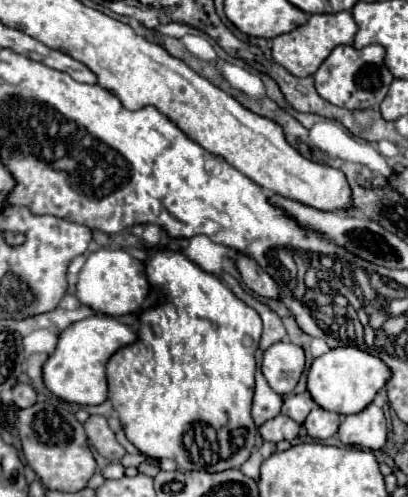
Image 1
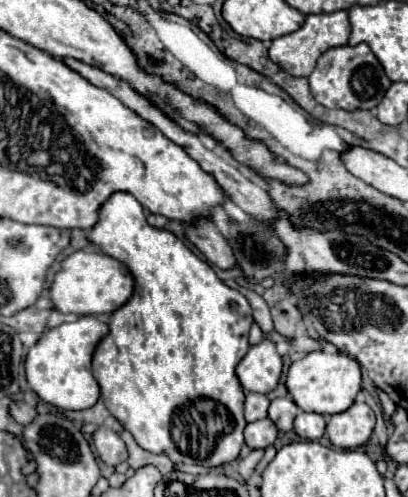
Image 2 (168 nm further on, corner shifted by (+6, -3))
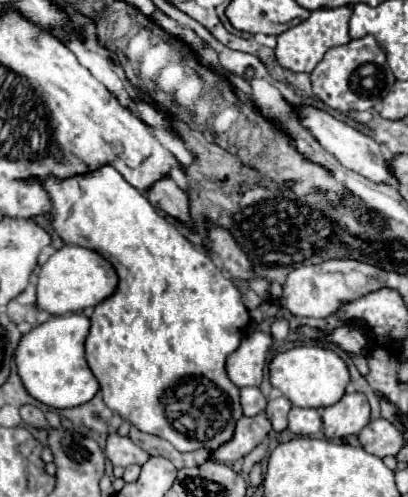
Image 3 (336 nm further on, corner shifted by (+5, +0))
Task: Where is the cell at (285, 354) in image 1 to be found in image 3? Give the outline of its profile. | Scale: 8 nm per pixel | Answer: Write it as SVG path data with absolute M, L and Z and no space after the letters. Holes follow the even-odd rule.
M254 330L254 332L248 332L242 338L240 346L228 356L226 372L228 372L228 378L238 388L260 386L270 344L272 344L270 334Z

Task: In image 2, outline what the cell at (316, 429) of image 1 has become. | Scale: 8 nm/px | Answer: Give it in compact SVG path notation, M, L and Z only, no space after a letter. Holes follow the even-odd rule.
M299 413L295 417L295 433L301 439L317 441L317 439L323 437L325 427L327 427L325 415L319 415L319 413Z

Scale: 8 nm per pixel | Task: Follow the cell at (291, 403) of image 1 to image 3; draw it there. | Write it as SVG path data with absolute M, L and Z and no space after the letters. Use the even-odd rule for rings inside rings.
M284 396L274 398L274 400L268 402L264 414L268 416L268 420L270 420L274 432L282 432L282 430L286 430L286 426L288 426L288 418L286 418L286 416L288 416L290 408L292 408L292 404L290 404L290 400L284 398Z

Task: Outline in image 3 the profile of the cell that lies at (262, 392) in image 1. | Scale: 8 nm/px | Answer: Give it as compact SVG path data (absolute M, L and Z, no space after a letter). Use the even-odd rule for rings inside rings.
M242 388L240 390L240 404L246 416L256 416L264 412L266 408L266 398L258 388Z

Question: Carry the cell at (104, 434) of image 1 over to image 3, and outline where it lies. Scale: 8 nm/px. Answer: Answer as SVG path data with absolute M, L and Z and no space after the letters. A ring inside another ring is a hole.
M112 432L108 436L108 442L106 442L106 456L108 460L114 464L114 466L130 466L130 464L144 464L150 454L142 448L138 448L130 438L124 438L124 436L118 436L116 432Z

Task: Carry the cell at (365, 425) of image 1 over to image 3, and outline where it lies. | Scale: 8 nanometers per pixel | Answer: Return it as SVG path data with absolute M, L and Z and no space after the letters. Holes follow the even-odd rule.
M346 392L336 404L322 410L326 438L344 438L358 434L370 422L370 406L362 392Z

